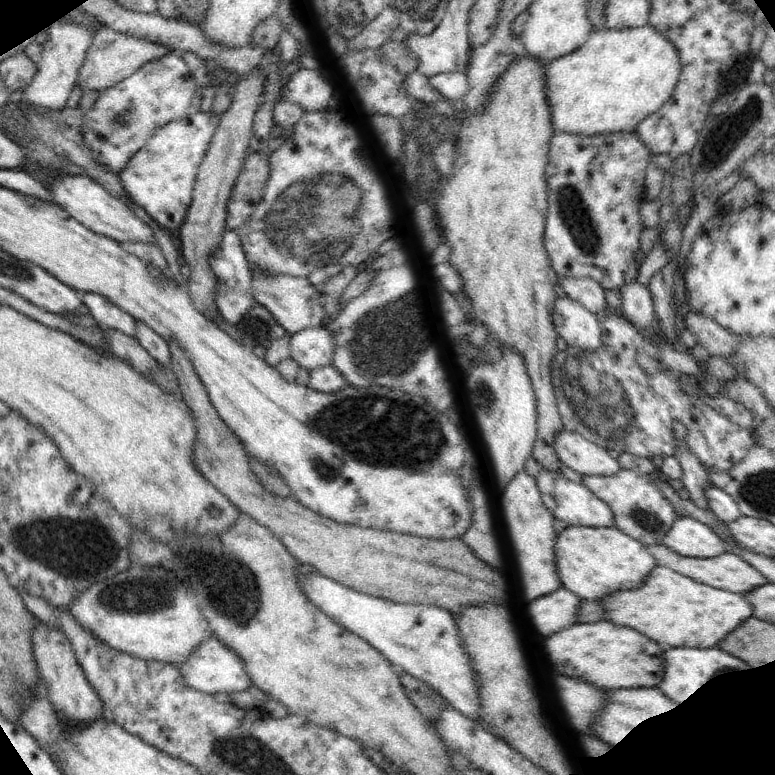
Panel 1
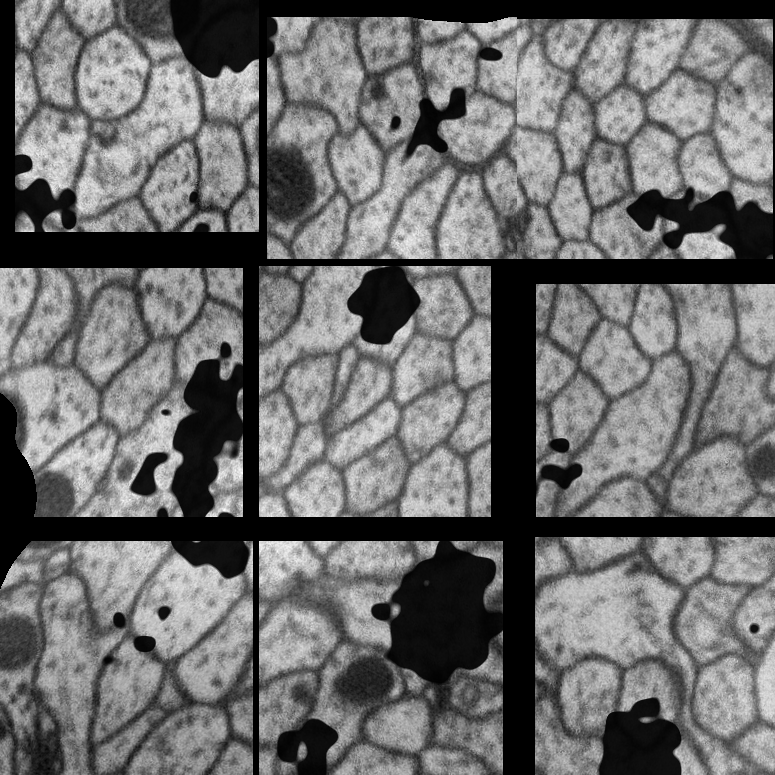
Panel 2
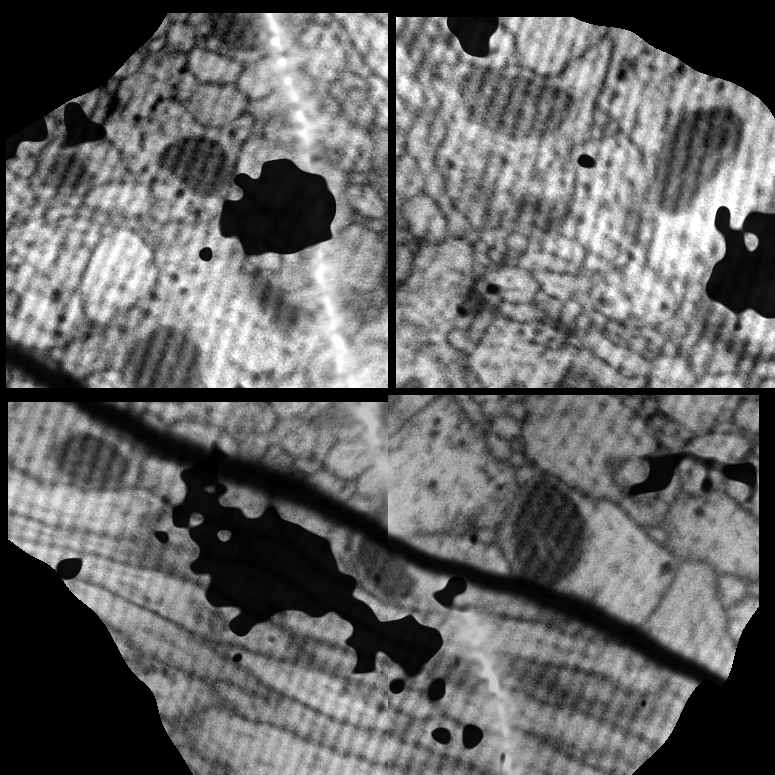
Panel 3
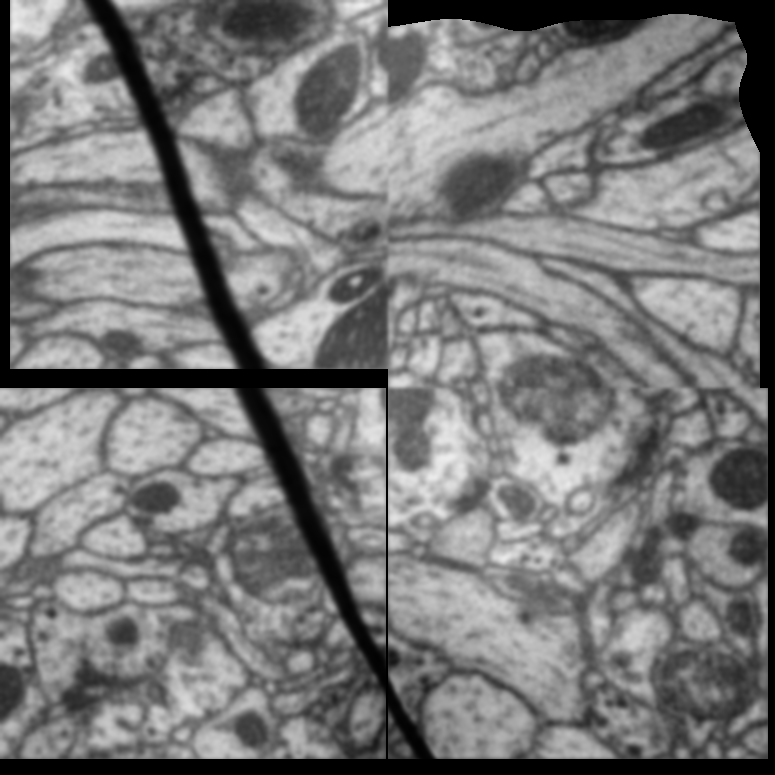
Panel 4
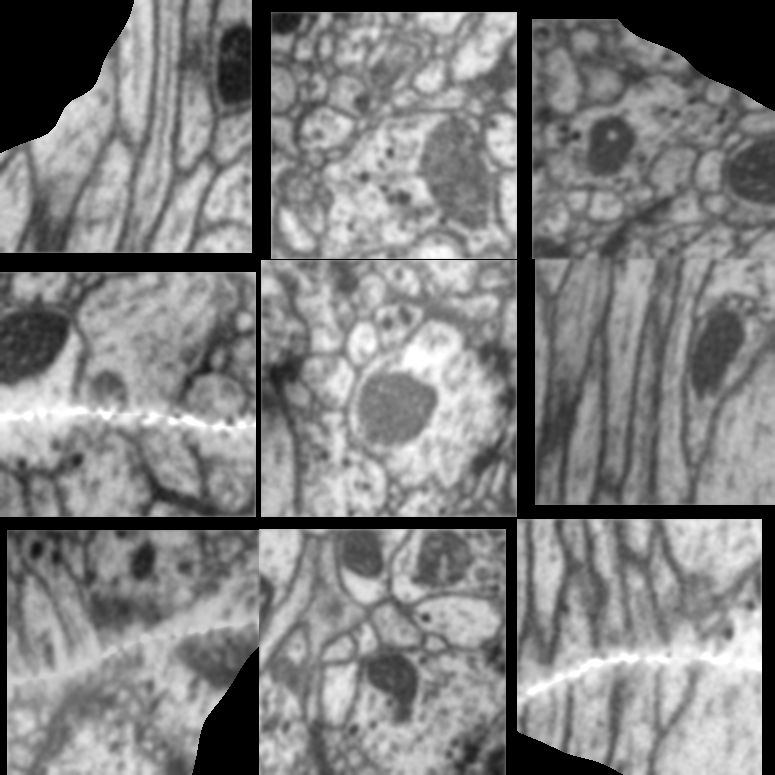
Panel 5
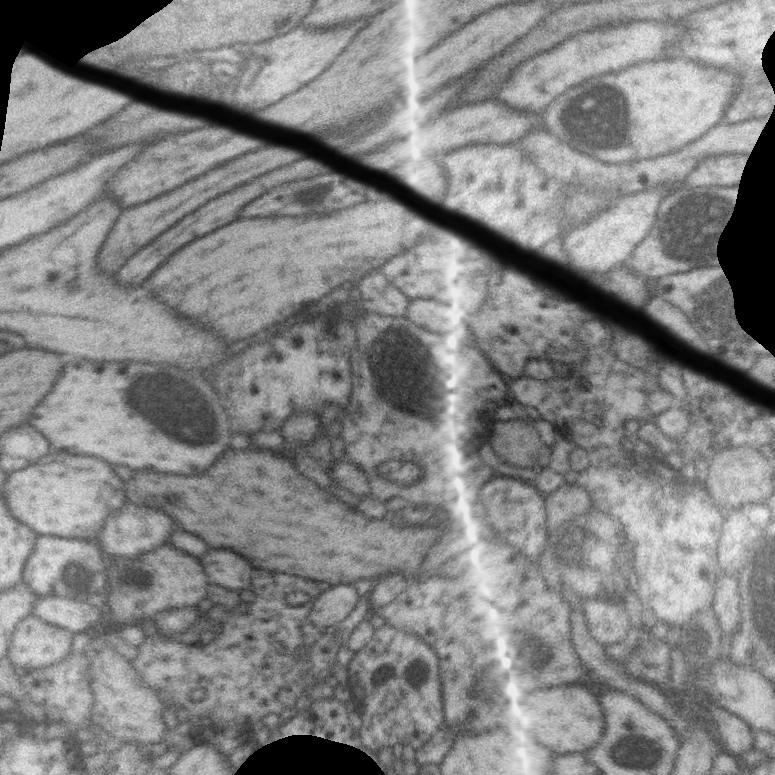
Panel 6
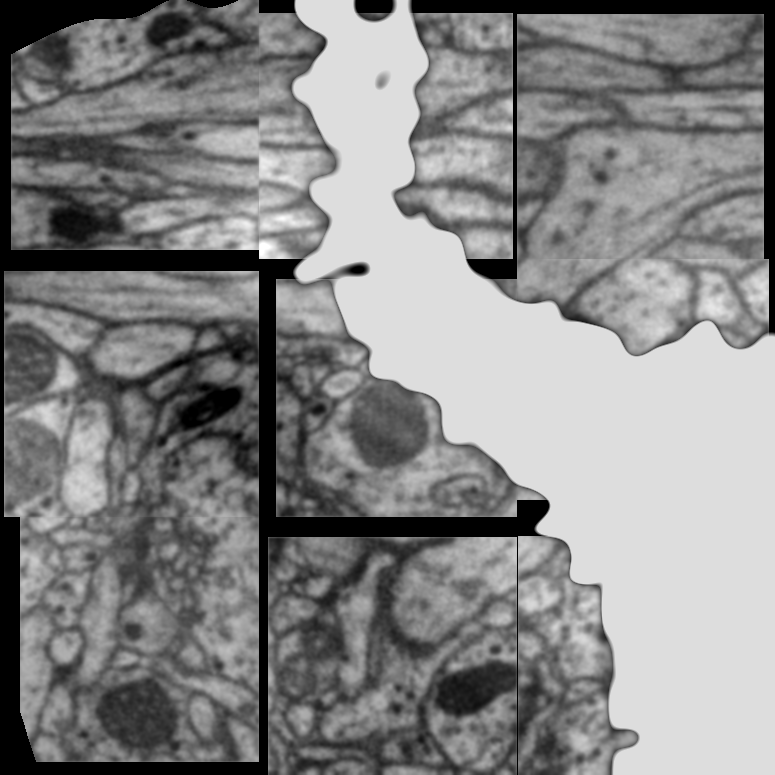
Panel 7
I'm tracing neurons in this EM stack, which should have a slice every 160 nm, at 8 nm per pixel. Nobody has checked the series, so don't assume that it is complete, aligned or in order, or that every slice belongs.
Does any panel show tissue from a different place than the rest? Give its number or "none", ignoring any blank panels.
2

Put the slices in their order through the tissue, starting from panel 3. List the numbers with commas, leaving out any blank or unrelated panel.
3, 5, 6, 7, 1, 4

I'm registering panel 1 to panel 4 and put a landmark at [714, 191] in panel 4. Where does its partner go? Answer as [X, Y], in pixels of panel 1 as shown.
[22, 203]

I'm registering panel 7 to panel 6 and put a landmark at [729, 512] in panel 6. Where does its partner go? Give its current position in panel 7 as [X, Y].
[170, 640]

